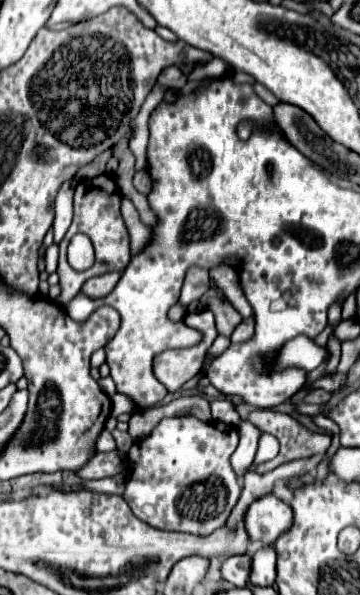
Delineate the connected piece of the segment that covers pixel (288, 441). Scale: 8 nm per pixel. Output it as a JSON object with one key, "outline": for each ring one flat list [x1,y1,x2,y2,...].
{"outline":[[258,409,250,413,248,421,254,423,258,429,268,431,280,441,280,453,272,461,258,465,256,467,258,473,272,471,274,467,292,459,324,455,330,447,330,435,310,431,288,413,278,413,272,409]]}

